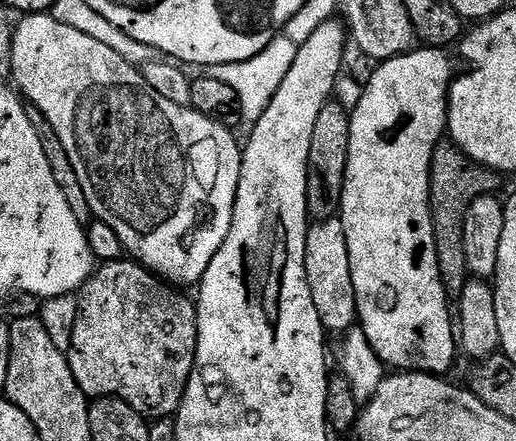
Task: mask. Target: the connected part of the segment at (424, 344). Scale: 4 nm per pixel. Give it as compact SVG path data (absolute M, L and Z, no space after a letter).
M423 45L418 49L408 51L405 55L382 60L376 66L373 77L363 88L360 104L357 105L354 111L350 112L349 161L345 169L343 196L339 202L339 215L343 220L345 241L349 245L349 269L353 273L353 289L355 290L355 300L359 310L357 323L358 326L362 327L373 353L377 353L377 357L388 368L398 369L403 373L425 371L428 375L440 377L448 374L446 371L450 369L451 362L455 359L455 351L457 355L457 331L453 326L452 308L451 311L447 308L449 300L443 288L441 273L437 265L437 245L435 244L433 217L431 216L431 162L433 161L435 148L439 146L447 131L447 96L453 82L451 59L447 54L446 50Z

